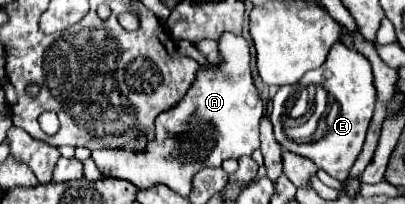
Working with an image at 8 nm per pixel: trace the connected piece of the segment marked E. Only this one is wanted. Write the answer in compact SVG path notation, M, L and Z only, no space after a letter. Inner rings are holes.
M338 42L336 46L332 46L326 62L318 70L306 72L300 82L296 82L294 86L282 86L276 92L276 96L272 98L272 116L270 116L274 124L274 136L284 150L310 158L318 168L328 172L332 178L344 182L348 178L352 164L362 152L376 100L378 96L374 88L370 62L362 54L352 52L346 44ZM318 86L326 92L324 102L316 100ZM302 92L314 98L314 112L310 112L310 116L294 120L290 116L290 108L294 108Z

